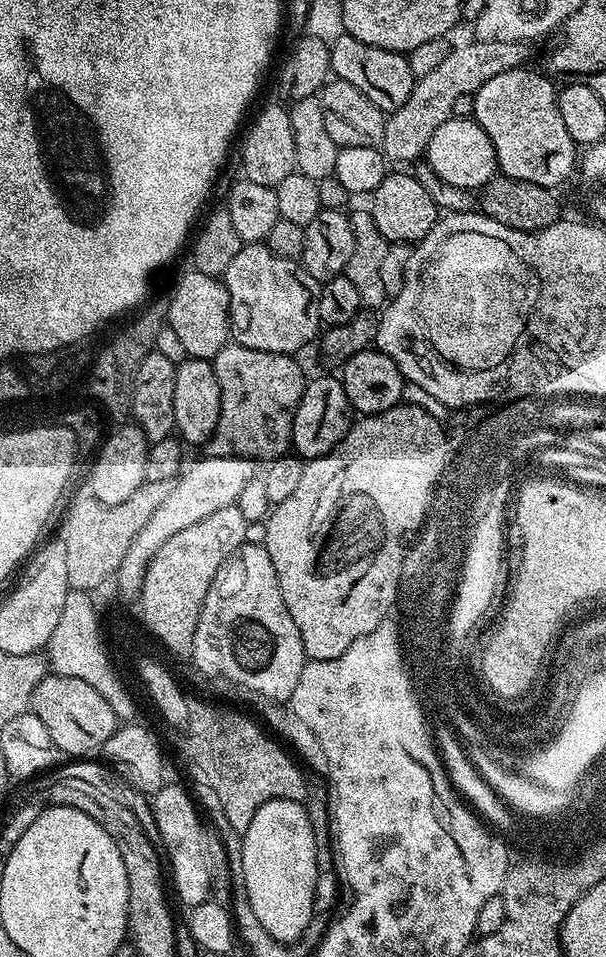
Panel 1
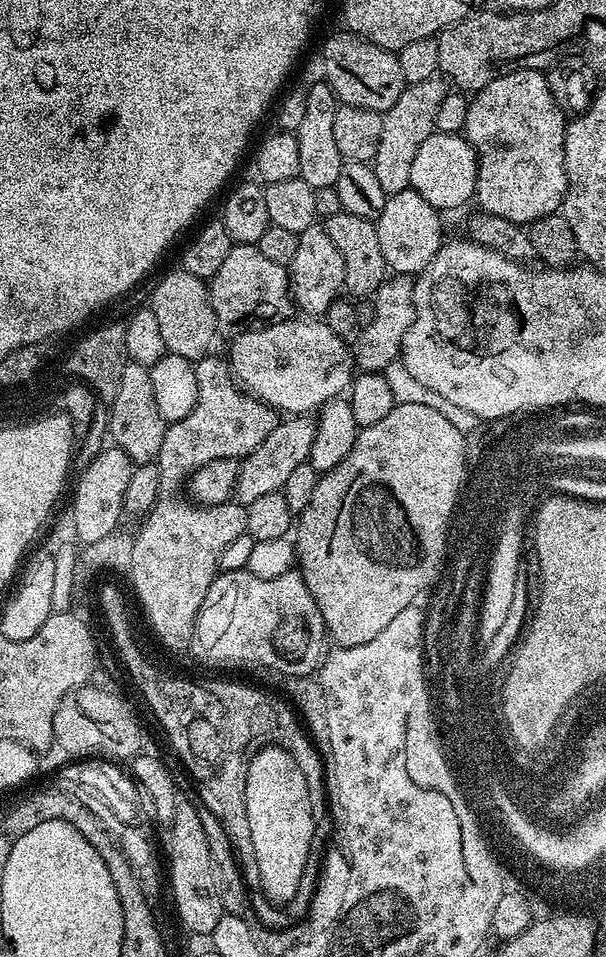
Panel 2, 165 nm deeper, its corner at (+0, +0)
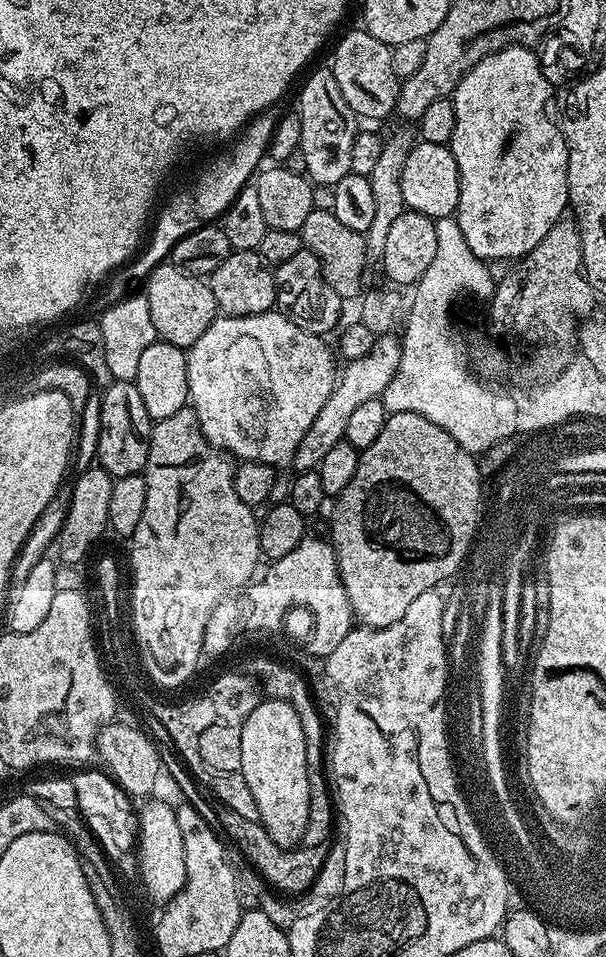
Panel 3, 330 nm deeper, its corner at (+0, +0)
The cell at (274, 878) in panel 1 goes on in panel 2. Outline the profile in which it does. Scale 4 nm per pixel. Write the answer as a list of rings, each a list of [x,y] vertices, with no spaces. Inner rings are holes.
[[[269,746],[261,748],[249,762],[246,774],[246,815],[250,820],[251,841],[254,846],[250,856],[256,859],[256,872],[260,875],[259,891],[277,906],[287,905],[296,896],[298,886],[304,881],[304,867],[310,854],[314,830],[318,821],[311,813],[312,792],[306,786],[306,778],[294,758],[286,750]]]

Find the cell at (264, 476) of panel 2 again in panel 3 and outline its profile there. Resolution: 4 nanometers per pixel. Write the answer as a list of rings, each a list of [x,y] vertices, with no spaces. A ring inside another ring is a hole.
[[[380,334],[373,339],[372,348],[360,360],[347,361],[346,367],[342,370],[342,375],[337,379],[336,389],[330,394],[326,406],[318,410],[318,418],[306,430],[302,442],[296,447],[294,457],[295,467],[300,470],[319,469],[322,458],[326,458],[327,452],[344,439],[346,426],[350,422],[350,413],[360,405],[361,402],[370,402],[383,397],[386,386],[390,386],[390,378],[398,370],[400,361],[400,341],[401,337],[396,334]]]

